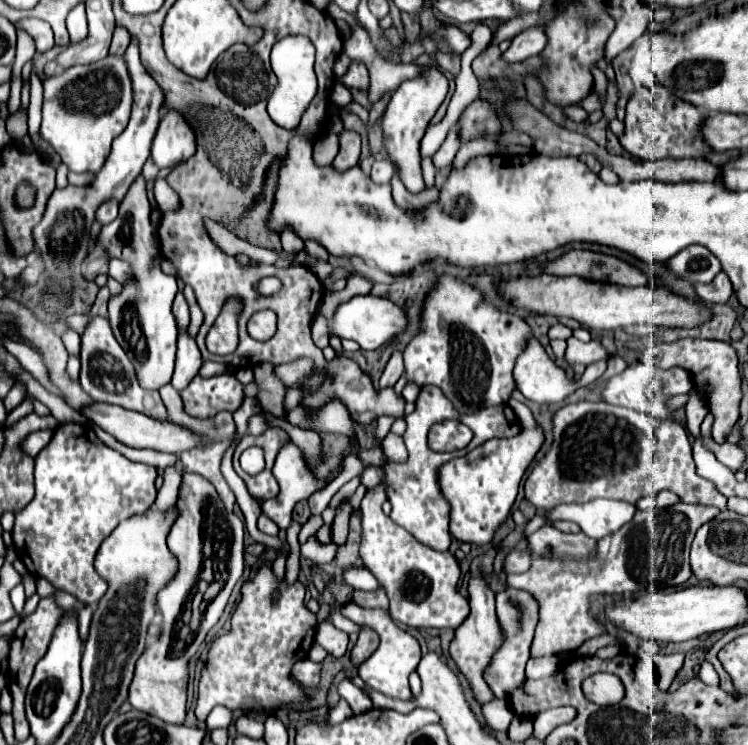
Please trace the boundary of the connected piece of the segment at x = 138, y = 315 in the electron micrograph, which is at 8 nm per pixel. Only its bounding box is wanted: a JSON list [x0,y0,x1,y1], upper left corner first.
[100,176,178,390]

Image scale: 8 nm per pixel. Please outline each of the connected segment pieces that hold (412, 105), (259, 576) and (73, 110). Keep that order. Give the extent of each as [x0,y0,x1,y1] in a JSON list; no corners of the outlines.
[[382,66,448,194],[196,564,318,722],[40,56,132,174]]

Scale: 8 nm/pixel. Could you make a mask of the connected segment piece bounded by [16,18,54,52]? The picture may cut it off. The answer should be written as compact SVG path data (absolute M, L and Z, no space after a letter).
M24 18L20 22L16 22L16 28L18 30L24 30L28 32L34 42L36 42L36 52L46 52L54 46L54 34L52 34L52 28L48 22L44 20L38 20L38 18Z

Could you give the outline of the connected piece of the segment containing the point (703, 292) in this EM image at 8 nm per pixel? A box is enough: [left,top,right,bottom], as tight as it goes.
[694,272,732,304]

